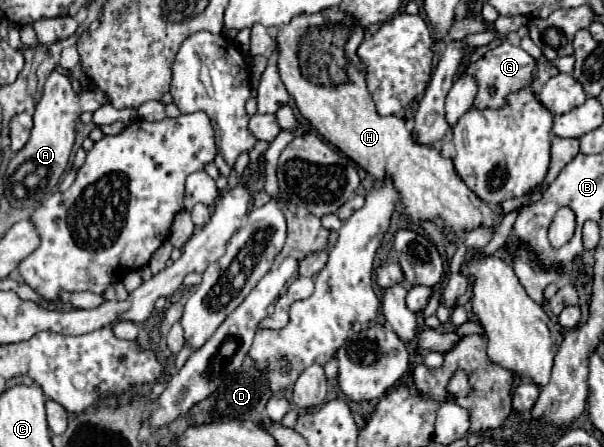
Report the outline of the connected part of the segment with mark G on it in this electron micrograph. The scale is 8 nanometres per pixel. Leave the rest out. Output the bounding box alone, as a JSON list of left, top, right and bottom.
[468,41,536,107]

